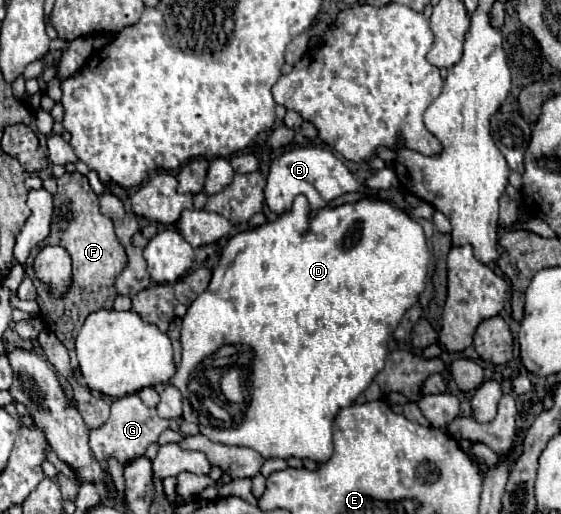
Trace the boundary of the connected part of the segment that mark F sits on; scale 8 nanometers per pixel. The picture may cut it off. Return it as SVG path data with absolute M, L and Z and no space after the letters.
M79 172L73 174L63 174L61 178L49 178L43 182L45 190L49 190L55 198L55 212L53 212L53 220L51 220L51 232L45 238L45 242L41 242L41 246L63 246L67 252L71 252L73 258L73 286L69 288L69 292L63 298L53 298L49 294L49 288L43 284L37 284L35 280L35 288L37 288L37 304L39 304L39 316L43 322L53 322L51 330L55 332L55 336L63 342L63 346L67 350L75 348L75 336L81 328L81 324L85 322L85 318L95 312L95 310L111 310L113 308L113 300L115 300L115 278L117 274L121 274L121 270L125 268L127 256L125 256L125 248L119 244L115 230L113 230L113 222L103 216L99 212L99 196L89 188L89 182L85 176L81 176Z

